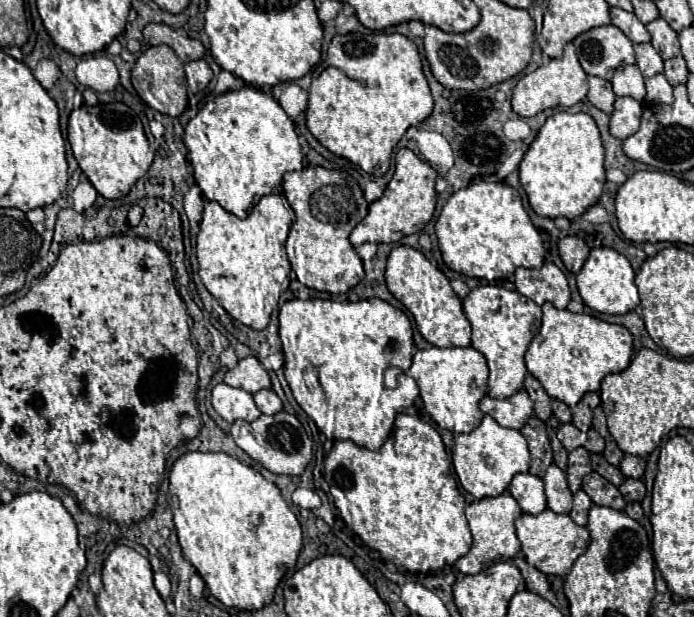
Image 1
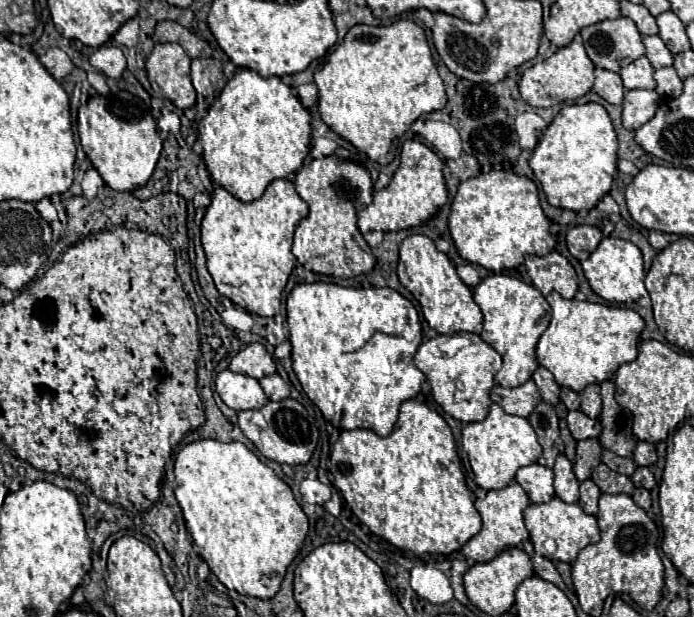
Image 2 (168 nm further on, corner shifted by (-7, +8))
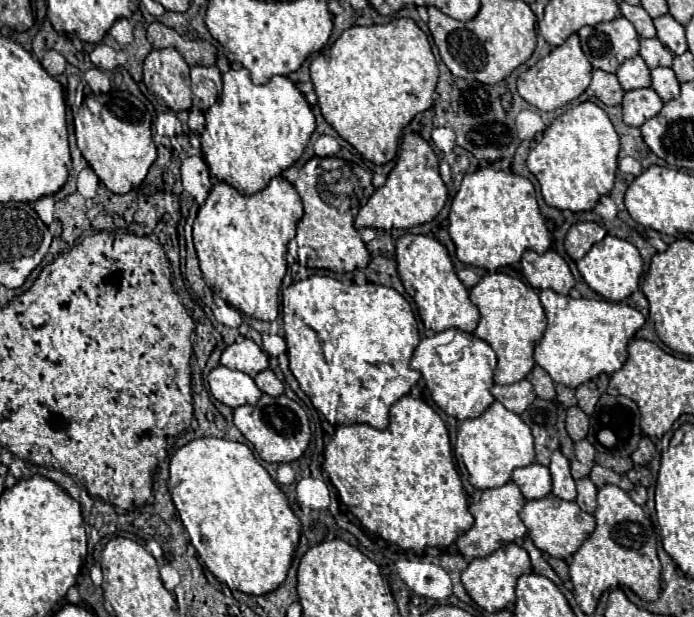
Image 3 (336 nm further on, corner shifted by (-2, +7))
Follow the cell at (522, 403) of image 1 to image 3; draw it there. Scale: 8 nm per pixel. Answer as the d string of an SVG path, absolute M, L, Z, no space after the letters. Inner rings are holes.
M522 379L512 385L494 385L490 391L496 401L500 401L508 411L514 411L516 415L520 415L536 399L536 393L528 379Z

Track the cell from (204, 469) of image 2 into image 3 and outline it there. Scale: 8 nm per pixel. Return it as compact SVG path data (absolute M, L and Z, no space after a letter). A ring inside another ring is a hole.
M214 437L186 443L170 459L168 489L198 557L220 583L248 595L278 589L290 569L302 525L248 445Z

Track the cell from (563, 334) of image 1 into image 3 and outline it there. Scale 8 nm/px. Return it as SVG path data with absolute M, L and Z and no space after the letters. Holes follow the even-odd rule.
M552 289L540 291L540 301L548 317L548 327L536 343L534 359L552 377L554 383L576 389L578 385L596 379L600 373L612 375L628 359L628 343L644 325L644 315L626 305L598 299L572 299L558 295Z

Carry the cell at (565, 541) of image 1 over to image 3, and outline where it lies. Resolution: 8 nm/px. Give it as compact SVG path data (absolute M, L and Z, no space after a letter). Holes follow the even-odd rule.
M546 495L544 499L536 499L536 501L526 501L524 509L520 511L520 519L524 521L534 545L542 553L548 553L550 557L556 557L556 559L568 559L570 555L574 555L596 527L594 517L582 511L576 505L576 501L564 501L554 495Z

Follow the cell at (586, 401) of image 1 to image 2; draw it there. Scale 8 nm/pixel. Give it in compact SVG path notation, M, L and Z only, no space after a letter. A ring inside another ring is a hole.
M589 384L585 390L579 392L581 396L581 410L589 418L597 418L601 412L601 394L599 394L599 384Z

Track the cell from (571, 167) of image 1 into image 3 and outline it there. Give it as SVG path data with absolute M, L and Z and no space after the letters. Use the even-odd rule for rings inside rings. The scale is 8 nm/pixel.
M592 101L562 113L544 131L542 141L530 151L526 165L538 179L542 197L550 207L568 211L590 211L602 195L608 195L618 167L618 133L614 131L608 115Z

